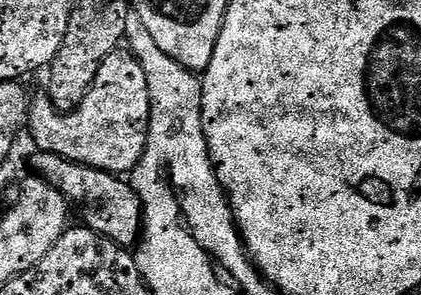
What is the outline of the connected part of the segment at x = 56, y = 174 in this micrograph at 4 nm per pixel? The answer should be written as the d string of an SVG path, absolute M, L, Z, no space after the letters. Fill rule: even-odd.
M40 152L34 155L33 166L37 169L34 170L36 177L51 184L51 188L58 190L76 209L78 206L81 209L80 221L84 225L120 246L133 248L138 245L143 229L141 201L124 177L72 162L63 156Z

